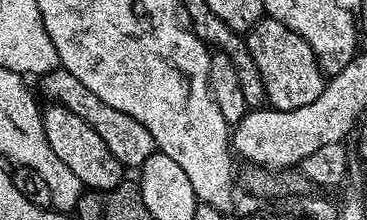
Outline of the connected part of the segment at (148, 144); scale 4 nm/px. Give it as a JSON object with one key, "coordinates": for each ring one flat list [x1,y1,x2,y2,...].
{"coordinates":[[58,67,44,74,40,81,41,89,45,92,44,100,67,107,67,111,75,111,75,115,82,117,87,127,93,128,95,135,99,135,99,139,107,143,111,155,115,155,115,159,119,159,119,163,125,166,126,170,140,170,141,164,157,152,157,144,155,139,151,139,151,131,147,131,147,127,139,123,139,119,131,119,131,115,123,115,123,111,115,111,115,107,103,103,103,99,99,99,99,95,94,95,80,79,75,79,71,71]]}

